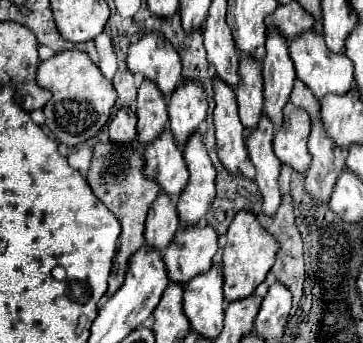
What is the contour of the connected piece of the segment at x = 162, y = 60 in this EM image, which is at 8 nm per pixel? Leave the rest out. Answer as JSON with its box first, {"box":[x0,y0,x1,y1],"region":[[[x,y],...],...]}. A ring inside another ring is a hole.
{"box":[127,32,181,96],"region":[[[145,32],[127,50],[127,68],[155,82],[169,96],[181,82],[181,60],[169,40],[159,32]]]}

